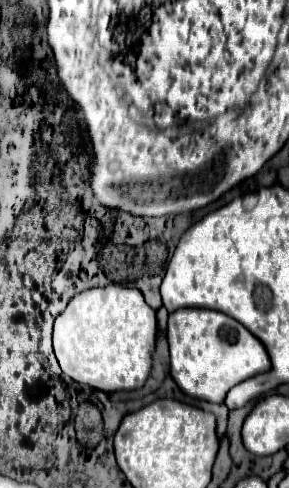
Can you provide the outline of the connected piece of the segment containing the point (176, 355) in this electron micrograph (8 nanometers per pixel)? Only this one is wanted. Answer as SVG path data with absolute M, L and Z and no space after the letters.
M180 309L168 317L170 375L190 397L224 403L226 393L244 379L270 369L264 345L236 319L210 309Z

